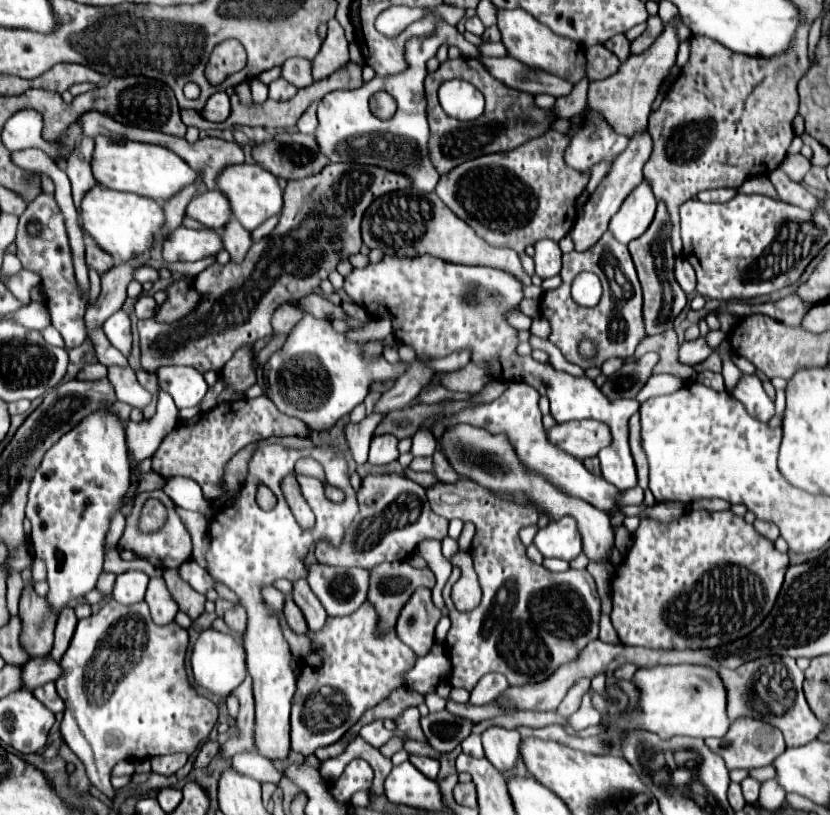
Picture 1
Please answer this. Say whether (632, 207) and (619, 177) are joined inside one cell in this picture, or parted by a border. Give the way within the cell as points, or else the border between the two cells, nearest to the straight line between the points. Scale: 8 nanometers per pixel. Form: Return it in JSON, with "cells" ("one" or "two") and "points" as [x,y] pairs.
{"cells":"two","points":[[608,231],[611,218],[621,209],[625,198],[644,179]]}

